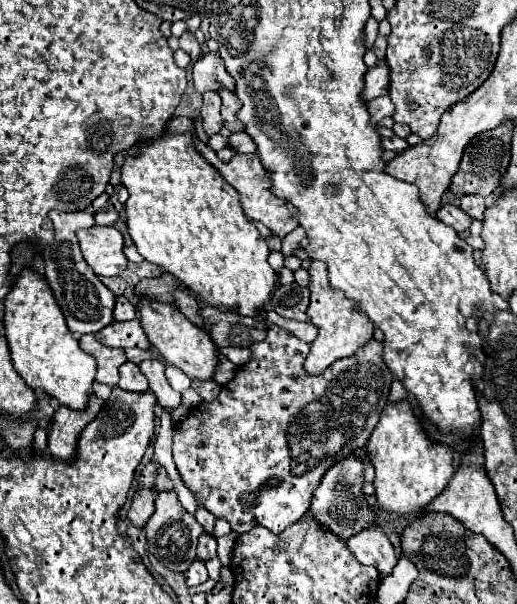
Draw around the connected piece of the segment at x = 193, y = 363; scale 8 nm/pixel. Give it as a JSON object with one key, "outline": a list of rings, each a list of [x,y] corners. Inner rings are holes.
{"outline":[[[141,299],[137,305],[141,313],[141,327],[153,345],[153,349],[165,359],[167,365],[175,365],[181,369],[189,379],[209,381],[215,375],[215,367],[219,365],[219,351],[211,337],[197,325],[191,325],[183,315],[179,315],[175,305],[165,303],[153,303],[147,299]]]}

